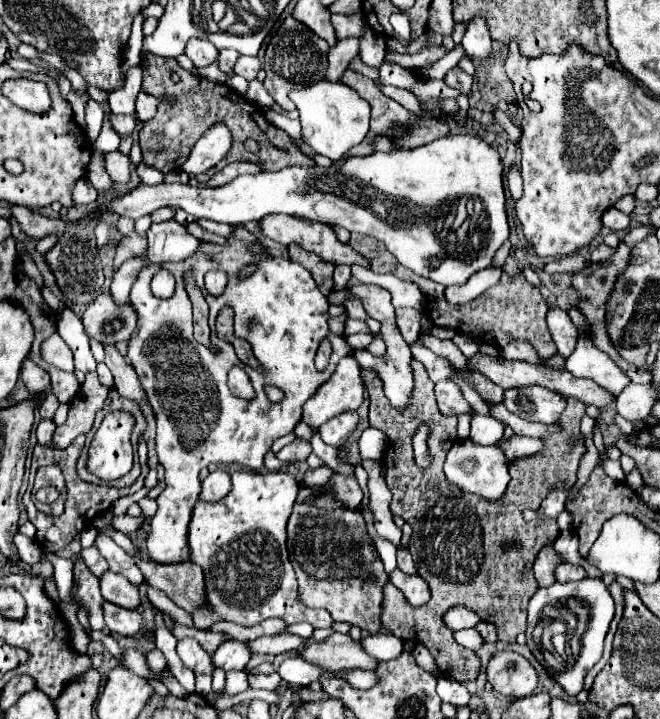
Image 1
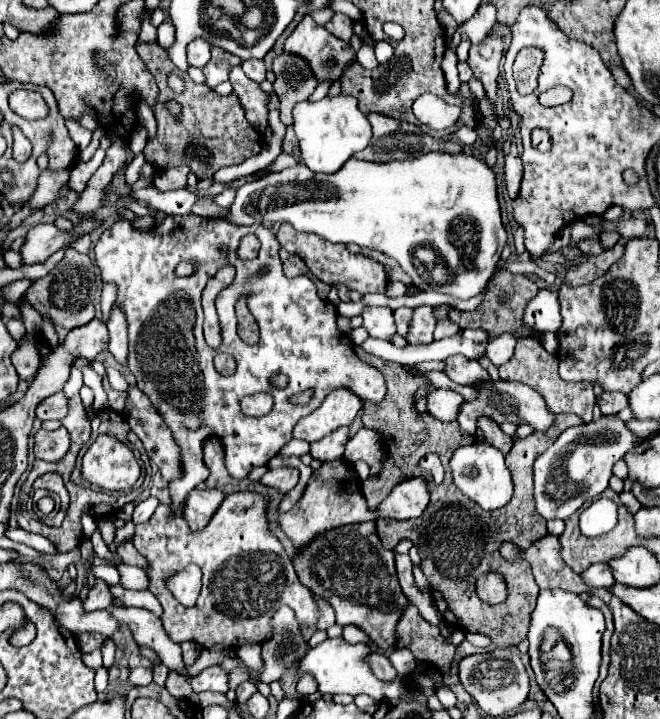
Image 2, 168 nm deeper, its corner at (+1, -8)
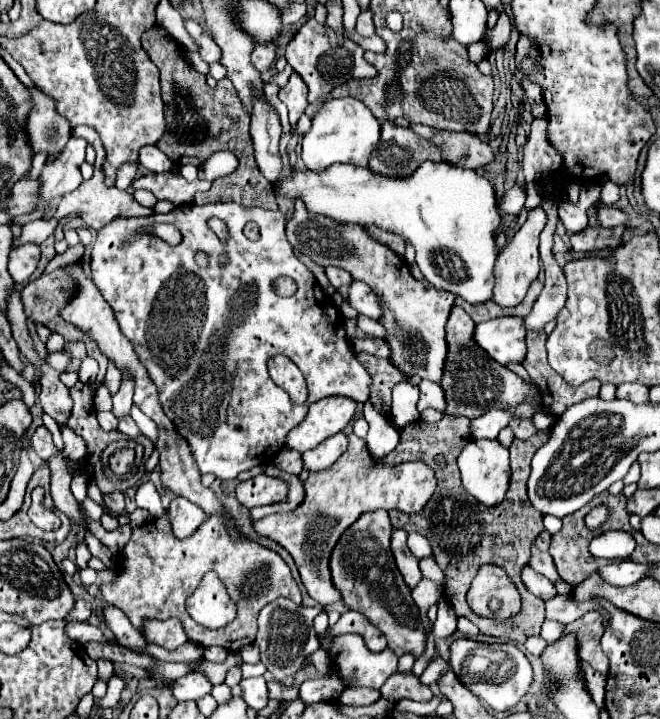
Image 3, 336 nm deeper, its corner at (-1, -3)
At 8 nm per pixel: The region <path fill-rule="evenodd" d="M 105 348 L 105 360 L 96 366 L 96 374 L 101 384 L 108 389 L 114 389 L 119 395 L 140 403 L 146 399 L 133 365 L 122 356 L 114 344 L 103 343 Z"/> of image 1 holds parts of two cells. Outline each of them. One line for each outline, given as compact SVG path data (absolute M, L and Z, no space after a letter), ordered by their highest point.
M103 343L103 348L105 348L104 363L109 367L115 380L114 390L134 403L139 404L142 400L145 400L146 392L144 392L140 384L133 365L130 365L127 358L117 351L114 344Z
M101 362L96 366L96 374L103 386L108 389L115 389L115 380L113 379L113 375L111 374L109 367L106 366L104 362Z

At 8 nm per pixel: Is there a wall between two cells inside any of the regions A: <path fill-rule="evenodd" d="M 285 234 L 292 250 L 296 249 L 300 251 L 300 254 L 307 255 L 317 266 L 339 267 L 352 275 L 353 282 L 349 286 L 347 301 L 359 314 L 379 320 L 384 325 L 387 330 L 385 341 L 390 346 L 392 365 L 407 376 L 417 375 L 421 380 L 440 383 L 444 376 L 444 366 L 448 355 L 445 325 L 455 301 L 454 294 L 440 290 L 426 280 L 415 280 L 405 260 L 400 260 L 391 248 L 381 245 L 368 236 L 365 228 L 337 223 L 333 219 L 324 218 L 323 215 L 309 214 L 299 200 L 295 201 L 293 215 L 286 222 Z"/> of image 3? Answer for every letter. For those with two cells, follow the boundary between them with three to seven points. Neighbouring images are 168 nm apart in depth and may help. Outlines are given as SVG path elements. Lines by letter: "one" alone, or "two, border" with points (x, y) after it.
A: two, border (353, 280), (365, 282), (376, 295), (382, 306), (382, 316), (379, 320)

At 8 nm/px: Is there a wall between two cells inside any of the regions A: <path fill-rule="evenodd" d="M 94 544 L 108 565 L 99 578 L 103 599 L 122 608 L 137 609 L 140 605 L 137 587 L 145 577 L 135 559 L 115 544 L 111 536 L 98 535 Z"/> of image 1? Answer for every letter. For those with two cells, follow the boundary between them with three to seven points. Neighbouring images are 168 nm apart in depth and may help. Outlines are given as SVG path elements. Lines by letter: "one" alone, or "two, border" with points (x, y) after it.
A: two, border (108, 569), (119, 573), (136, 587)

